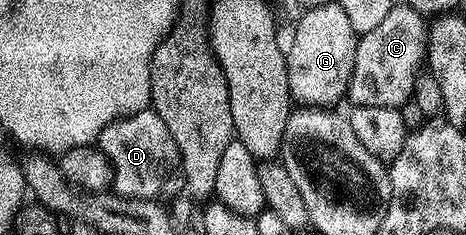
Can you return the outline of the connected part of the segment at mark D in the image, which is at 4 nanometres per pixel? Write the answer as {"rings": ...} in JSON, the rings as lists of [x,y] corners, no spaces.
{"rings":[[[148,109],[127,115],[111,123],[100,133],[97,146],[109,157],[115,174],[113,191],[127,199],[151,199],[159,195],[159,184],[176,170],[179,150],[175,138],[165,129],[165,121],[155,110]]]}

